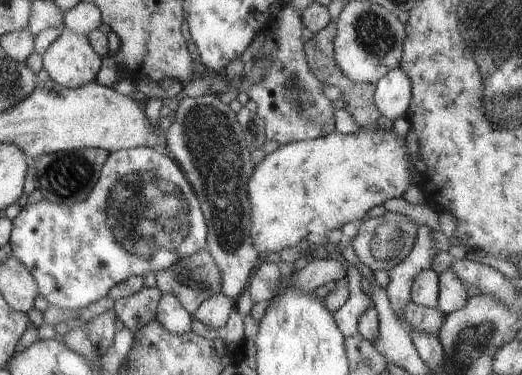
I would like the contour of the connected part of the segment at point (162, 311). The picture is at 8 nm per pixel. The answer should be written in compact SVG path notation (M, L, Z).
M162 294L155 320L168 334L173 335L183 335L192 331L194 322L192 315L187 313L179 300L171 294Z

